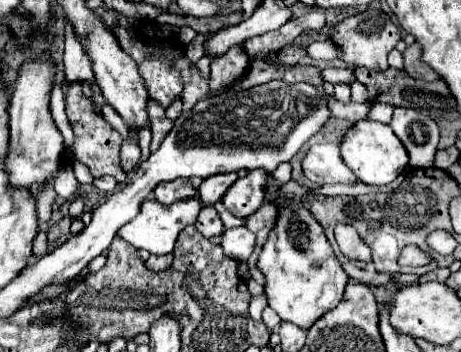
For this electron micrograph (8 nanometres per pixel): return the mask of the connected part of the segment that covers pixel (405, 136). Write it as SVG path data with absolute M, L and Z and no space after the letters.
M396 107L390 127L400 137L400 141L406 143L406 149L410 155L410 167L434 165L440 131L438 131L438 125L430 117L414 109Z

